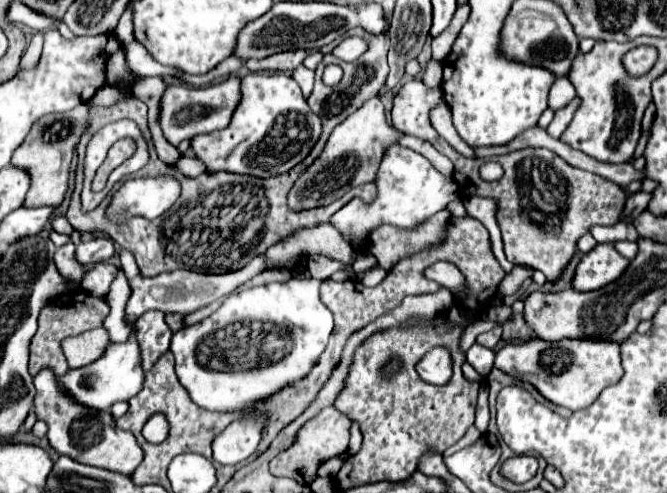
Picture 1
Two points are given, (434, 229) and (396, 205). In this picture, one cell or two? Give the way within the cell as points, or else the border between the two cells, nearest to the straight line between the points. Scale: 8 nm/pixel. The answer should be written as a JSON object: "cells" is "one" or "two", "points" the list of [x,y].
{"cells":"two","points":[[367,245],[374,229],[382,225],[390,224],[391,226],[398,226],[403,229],[413,229],[415,226],[425,224],[438,211],[447,209]]}

